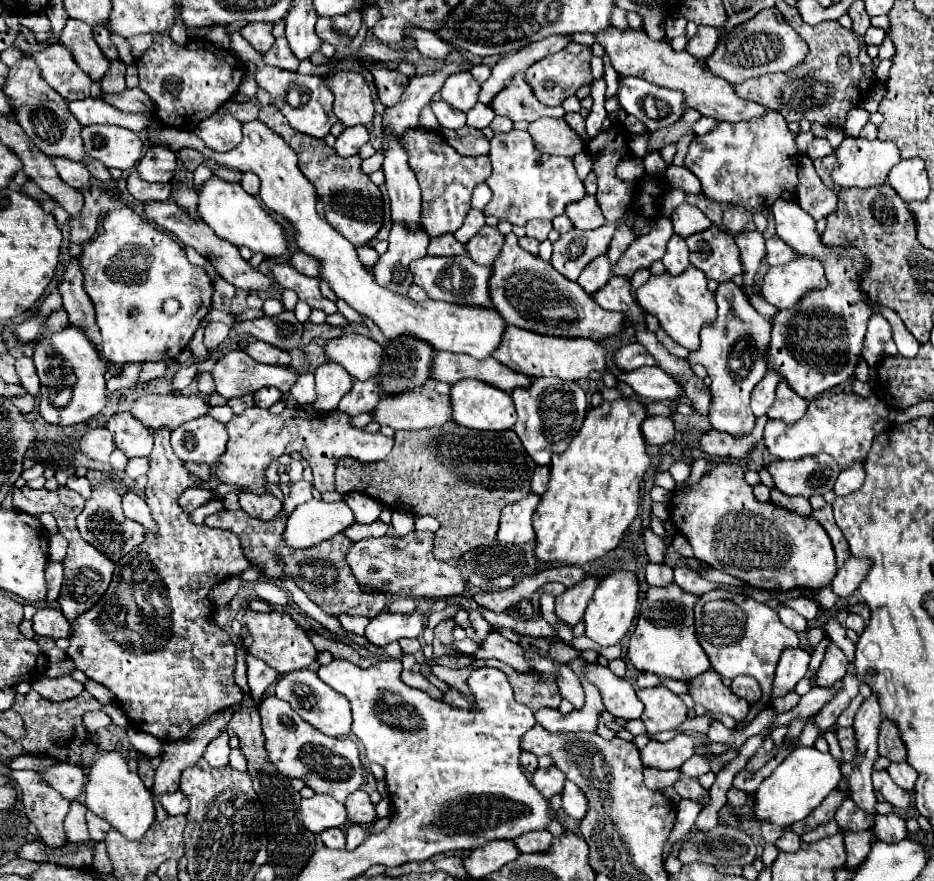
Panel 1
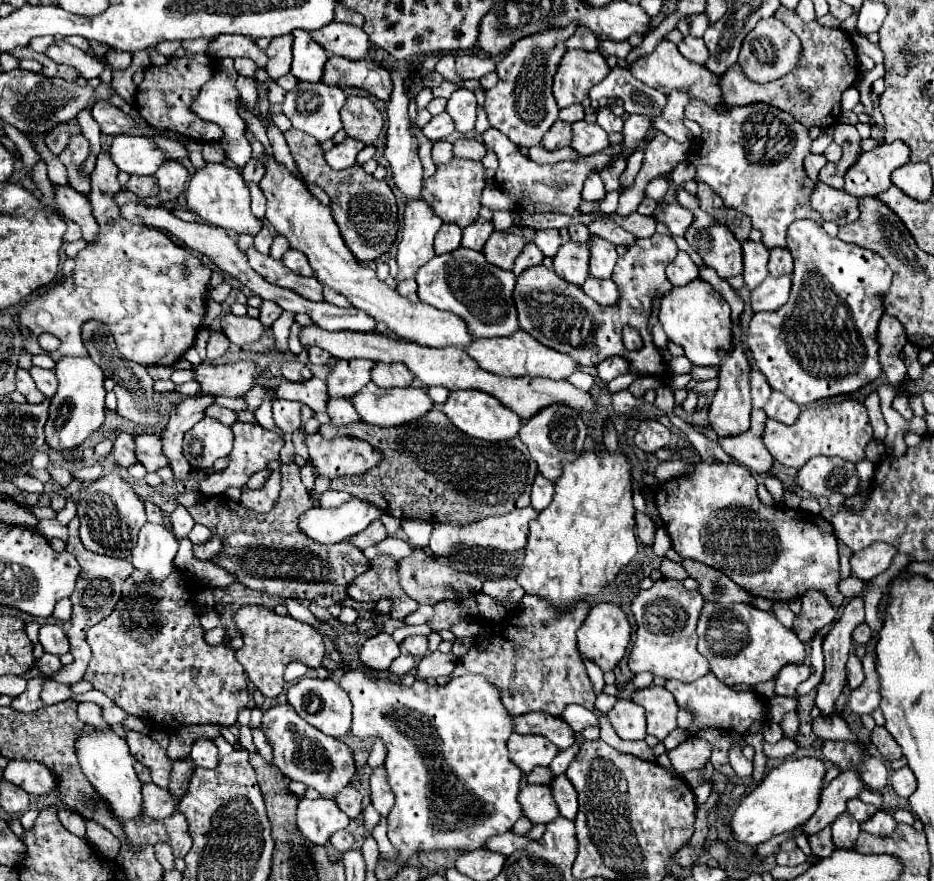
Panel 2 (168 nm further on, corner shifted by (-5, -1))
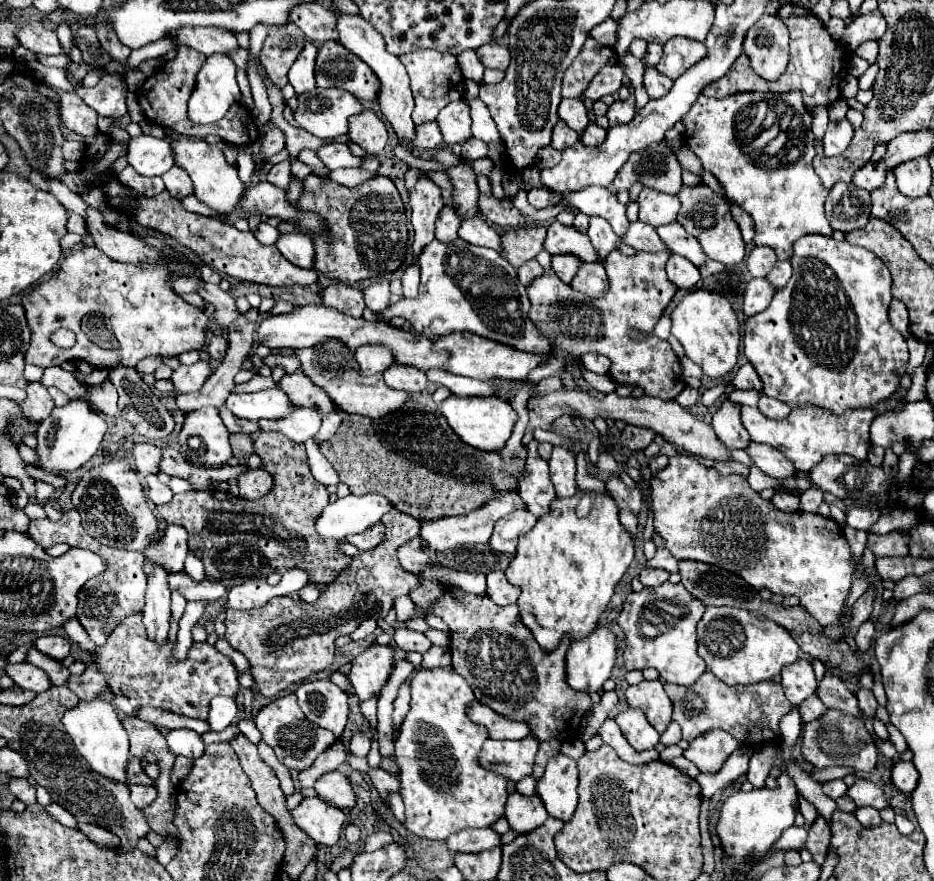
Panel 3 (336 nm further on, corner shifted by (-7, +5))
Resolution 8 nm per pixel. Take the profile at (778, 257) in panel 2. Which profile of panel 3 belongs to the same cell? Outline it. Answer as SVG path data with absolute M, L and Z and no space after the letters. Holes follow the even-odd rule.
M777 261L775 267L773 267L773 271L767 275L767 279L769 279L777 289L785 287L785 283L789 281L789 277L791 277L791 263L789 263L789 261Z

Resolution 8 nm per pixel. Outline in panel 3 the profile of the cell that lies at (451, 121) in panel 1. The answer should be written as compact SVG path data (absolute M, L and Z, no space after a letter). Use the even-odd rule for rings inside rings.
M427 121L427 123L417 127L417 137L411 143L411 147L413 149L433 149L433 147L439 147L441 141L443 141L443 135L441 135L439 123Z

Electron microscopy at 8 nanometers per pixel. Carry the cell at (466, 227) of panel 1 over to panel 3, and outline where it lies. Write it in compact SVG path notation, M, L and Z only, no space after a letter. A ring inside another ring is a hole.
M473 217L473 219L463 219L459 227L459 237L465 239L471 245L481 245L489 249L499 249L499 235L497 231L483 219L483 217Z

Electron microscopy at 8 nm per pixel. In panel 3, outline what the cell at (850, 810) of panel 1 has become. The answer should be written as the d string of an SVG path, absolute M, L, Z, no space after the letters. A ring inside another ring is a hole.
M857 779L855 785L847 791L847 795L855 801L857 807L875 807L875 809L887 807L883 789L867 779Z

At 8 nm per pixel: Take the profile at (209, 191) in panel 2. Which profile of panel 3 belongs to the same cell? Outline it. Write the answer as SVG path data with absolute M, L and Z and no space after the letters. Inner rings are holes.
M179 135L173 143L175 147L175 163L185 167L185 171L189 173L191 181L193 181L193 189L195 189L195 197L205 203L209 209L221 213L221 215L231 215L237 211L239 199L245 191L243 181L239 179L237 167L227 163L221 149L205 143L203 139L195 139L195 137L185 137Z

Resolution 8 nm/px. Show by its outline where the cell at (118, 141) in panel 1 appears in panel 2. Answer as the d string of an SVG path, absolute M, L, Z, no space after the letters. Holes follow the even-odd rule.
M117 135L109 149L115 165L129 175L153 175L169 157L147 137Z

